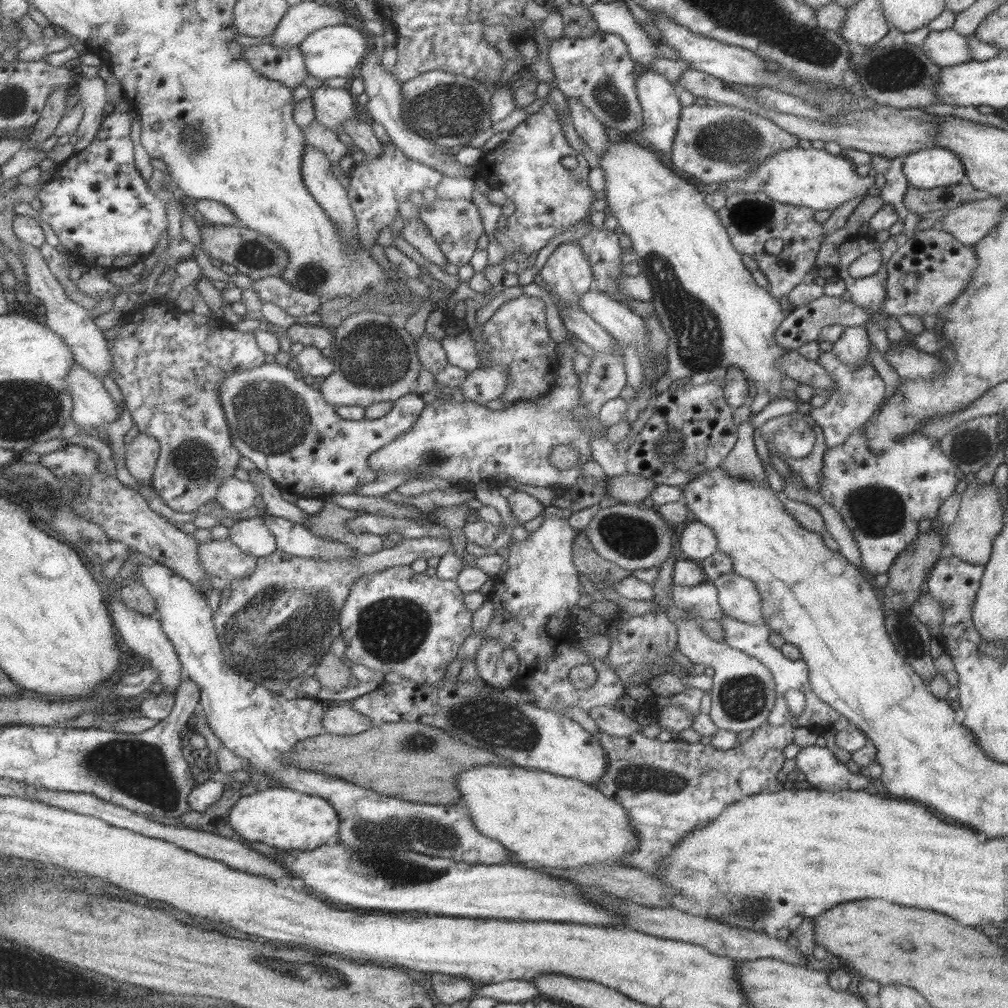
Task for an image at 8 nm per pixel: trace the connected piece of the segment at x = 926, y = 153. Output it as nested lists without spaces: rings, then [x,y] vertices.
[[[935,146],[907,153],[902,171],[908,185],[917,189],[955,185],[965,174],[963,165],[953,152]]]

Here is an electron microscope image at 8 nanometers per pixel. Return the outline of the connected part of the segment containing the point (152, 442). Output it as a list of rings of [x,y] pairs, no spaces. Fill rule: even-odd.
[[[140,432],[127,445],[125,464],[136,481],[152,486],[153,475],[157,471],[160,459],[160,444],[156,438]]]

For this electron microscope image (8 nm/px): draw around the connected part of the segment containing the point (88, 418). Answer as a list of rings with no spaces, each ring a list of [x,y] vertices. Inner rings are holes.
[[[75,362],[65,381],[74,400],[70,417],[77,426],[106,428],[119,418],[119,406],[113,396],[107,392],[101,379],[82,364]]]

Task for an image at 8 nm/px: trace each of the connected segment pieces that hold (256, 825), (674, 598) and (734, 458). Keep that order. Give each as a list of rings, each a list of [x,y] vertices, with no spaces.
[[[276,785],[275,787],[261,787],[251,795],[241,797],[235,808],[229,813],[229,825],[240,836],[249,842],[263,842],[267,846],[285,851],[315,850],[327,844],[331,838],[338,838],[341,819],[335,807],[322,796],[311,796],[305,792],[297,792],[289,787]]]
[[[703,582],[695,586],[670,586],[670,602],[677,608],[691,612],[705,620],[720,620],[724,612],[717,602],[717,591],[712,582]]]
[[[747,420],[738,424],[738,439],[721,461],[719,468],[725,470],[725,474],[731,478],[749,479],[769,488],[765,481],[763,464],[761,464],[757,453],[755,453],[755,447],[753,447],[753,428],[753,425]]]

